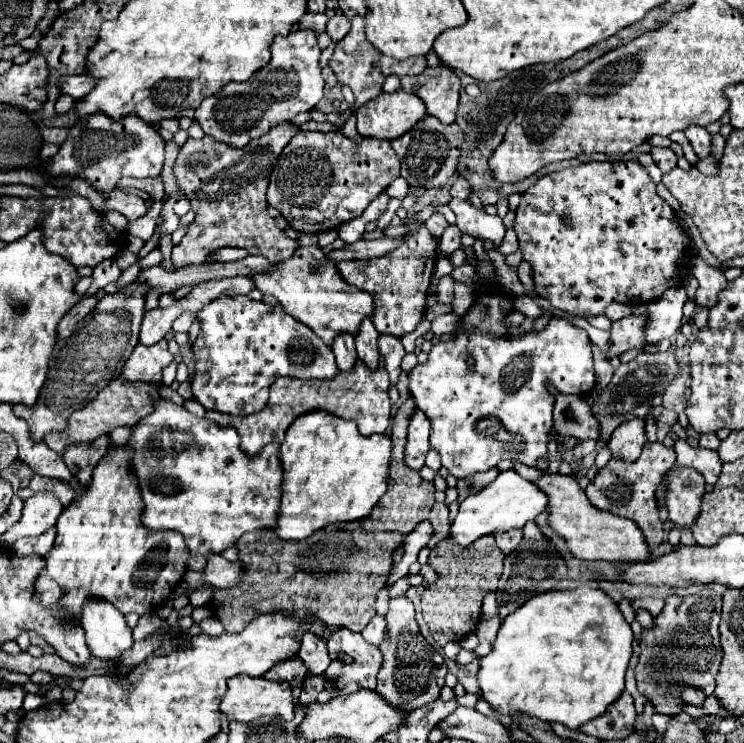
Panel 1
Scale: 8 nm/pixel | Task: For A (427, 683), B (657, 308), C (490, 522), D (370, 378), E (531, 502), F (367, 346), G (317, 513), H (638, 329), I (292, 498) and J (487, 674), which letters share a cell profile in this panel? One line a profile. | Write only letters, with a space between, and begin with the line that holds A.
A
B
C E
D
F
G I
H
J

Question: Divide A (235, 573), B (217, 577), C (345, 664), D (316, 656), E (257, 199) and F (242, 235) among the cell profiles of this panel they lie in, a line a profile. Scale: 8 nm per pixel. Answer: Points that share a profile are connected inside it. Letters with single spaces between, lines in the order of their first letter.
A B
C
D
E F

